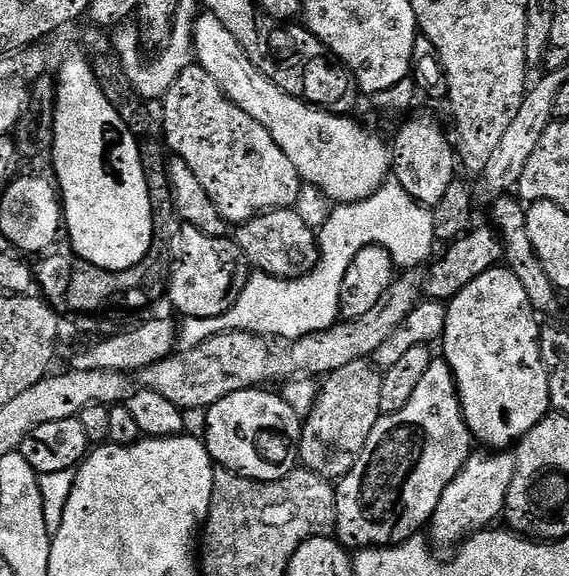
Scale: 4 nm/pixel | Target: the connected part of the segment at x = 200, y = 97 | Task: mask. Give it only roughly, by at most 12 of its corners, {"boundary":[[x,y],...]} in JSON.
{"boundary":[[190,64],[165,142],[230,224],[296,207],[271,132]]}

